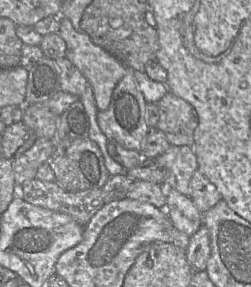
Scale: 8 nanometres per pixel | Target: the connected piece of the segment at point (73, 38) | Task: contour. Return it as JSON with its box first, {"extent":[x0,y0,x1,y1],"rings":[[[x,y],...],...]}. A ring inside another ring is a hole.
{"extent":[58,16,128,111],"rings":[[[60,16],[58,34],[66,43],[66,58],[79,69],[92,87],[97,109],[99,111],[106,110],[110,105],[115,86],[127,73],[128,68],[104,49],[93,43],[85,32],[77,31],[66,17]]]}

